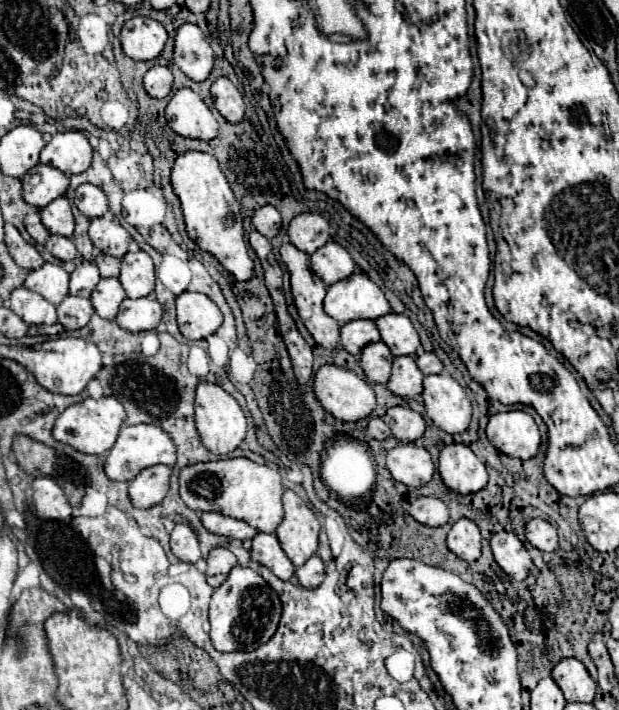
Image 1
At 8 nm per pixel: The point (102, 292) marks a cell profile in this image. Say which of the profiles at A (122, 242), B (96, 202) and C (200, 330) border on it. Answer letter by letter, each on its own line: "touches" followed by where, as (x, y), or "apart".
A: apart
B: apart
C: apart

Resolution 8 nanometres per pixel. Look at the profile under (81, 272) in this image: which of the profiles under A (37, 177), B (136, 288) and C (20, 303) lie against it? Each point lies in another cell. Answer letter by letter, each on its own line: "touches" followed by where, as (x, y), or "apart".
A: apart
B: apart
C: apart

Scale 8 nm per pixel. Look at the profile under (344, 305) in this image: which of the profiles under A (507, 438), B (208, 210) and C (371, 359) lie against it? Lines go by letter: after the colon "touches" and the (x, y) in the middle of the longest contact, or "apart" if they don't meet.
A: apart
B: apart
C: apart

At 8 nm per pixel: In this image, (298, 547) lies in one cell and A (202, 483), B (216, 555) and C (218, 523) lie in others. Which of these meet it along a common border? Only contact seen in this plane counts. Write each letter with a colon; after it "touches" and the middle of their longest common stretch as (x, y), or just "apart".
A: touches (281, 519)
B: apart
C: apart

